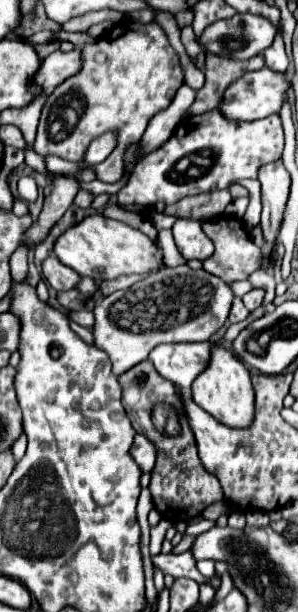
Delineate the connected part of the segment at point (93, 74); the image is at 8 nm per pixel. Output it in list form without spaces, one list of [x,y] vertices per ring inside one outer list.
[[[132,20],[118,22],[108,34],[82,48],[82,68],[64,80],[46,100],[34,150],[38,154],[56,154],[62,160],[78,162],[90,140],[108,130],[118,130],[118,148],[94,171],[102,182],[118,182],[124,174],[124,150],[142,138],[146,120],[168,108],[176,88],[184,84],[184,70],[176,50],[170,46],[160,24],[138,24]]]

